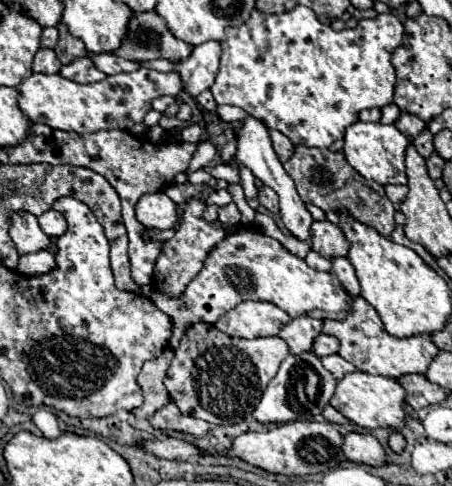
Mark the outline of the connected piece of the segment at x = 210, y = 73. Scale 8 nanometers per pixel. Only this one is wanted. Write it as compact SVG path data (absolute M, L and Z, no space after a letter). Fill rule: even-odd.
M205 41L193 47L191 55L181 63L174 64L166 59L157 59L139 64L141 67L159 72L179 71L187 91L191 95L199 95L201 91L213 85L219 69L219 57L221 57L221 45L217 41Z

